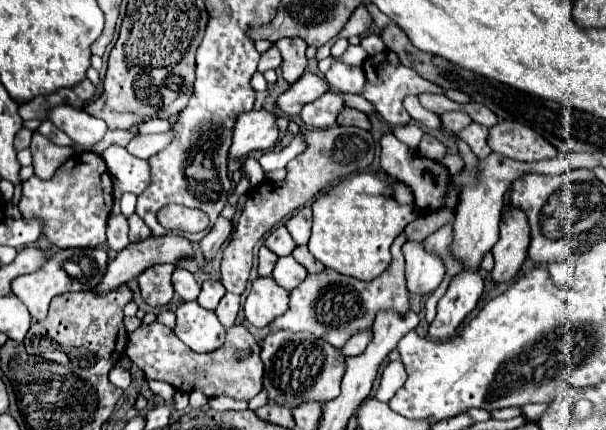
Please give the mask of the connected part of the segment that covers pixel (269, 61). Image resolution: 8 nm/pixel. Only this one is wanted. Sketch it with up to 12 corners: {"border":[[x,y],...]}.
{"border":[[272,45],[262,53],[258,71],[276,69],[282,63],[280,51]]}

